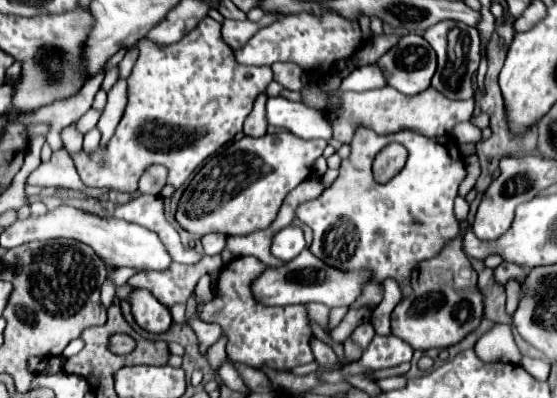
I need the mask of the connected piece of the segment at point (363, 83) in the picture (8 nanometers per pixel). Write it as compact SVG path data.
M363 65L363 67L355 67L353 73L349 73L343 83L341 83L341 91L349 89L349 91L367 91L367 89L375 89L375 87L385 87L387 83L383 81L383 73L377 65Z

